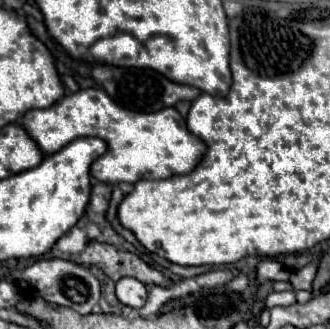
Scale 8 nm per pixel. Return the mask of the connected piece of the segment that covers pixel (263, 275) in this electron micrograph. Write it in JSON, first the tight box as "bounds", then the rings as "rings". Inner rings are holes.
{"bounds":[257,260,289,280],"rings":[[[261,260],[257,268],[257,280],[289,280],[289,272],[277,260]]]}

